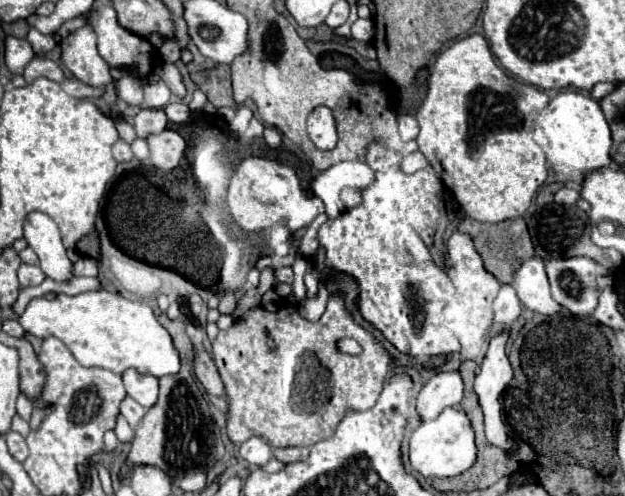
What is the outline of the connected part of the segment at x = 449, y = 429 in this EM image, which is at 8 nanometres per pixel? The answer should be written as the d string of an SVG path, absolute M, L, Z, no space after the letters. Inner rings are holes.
M447 407L437 419L423 421L409 441L409 459L423 477L455 477L473 467L473 463L477 461L477 445L469 417L459 409Z

